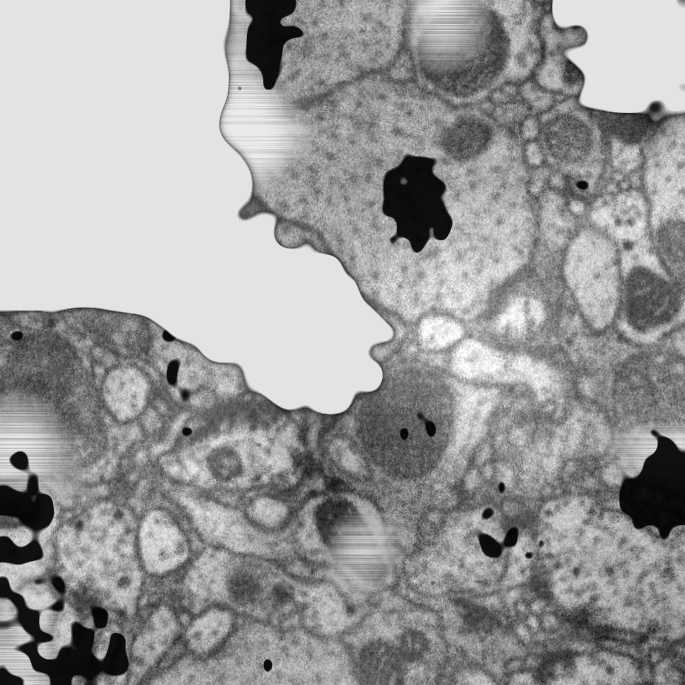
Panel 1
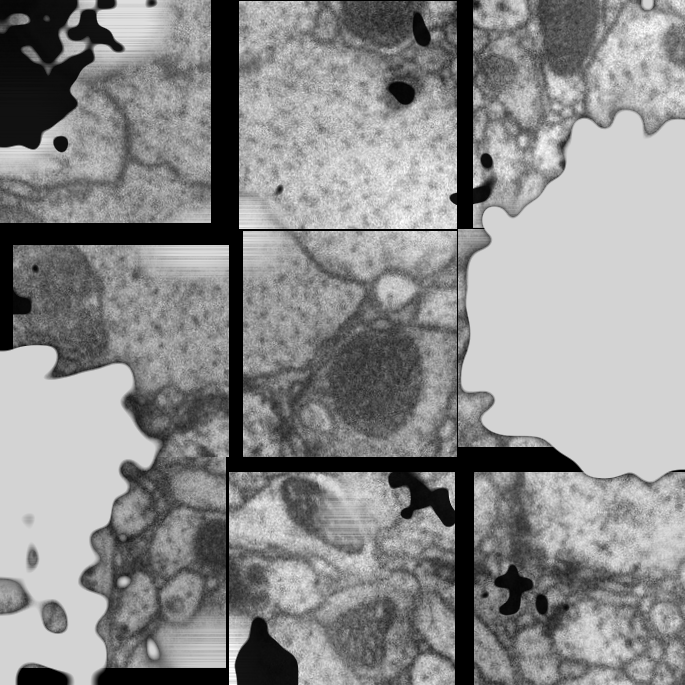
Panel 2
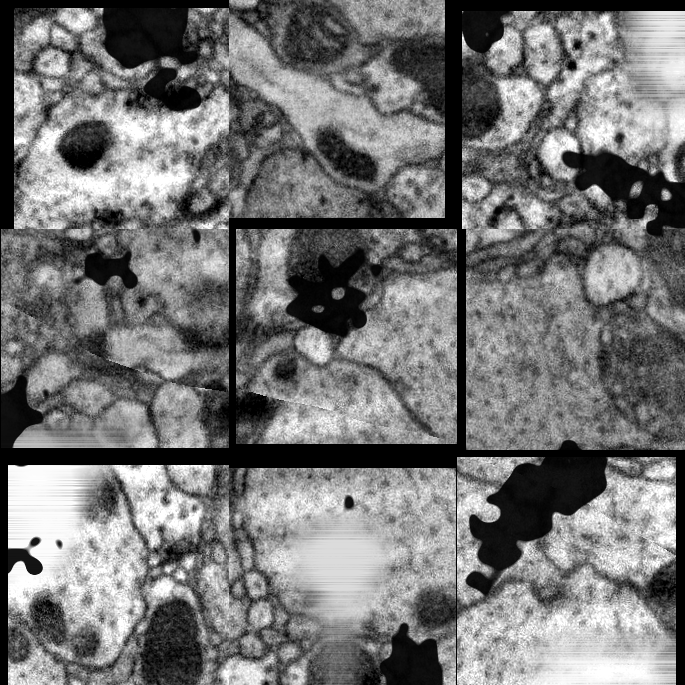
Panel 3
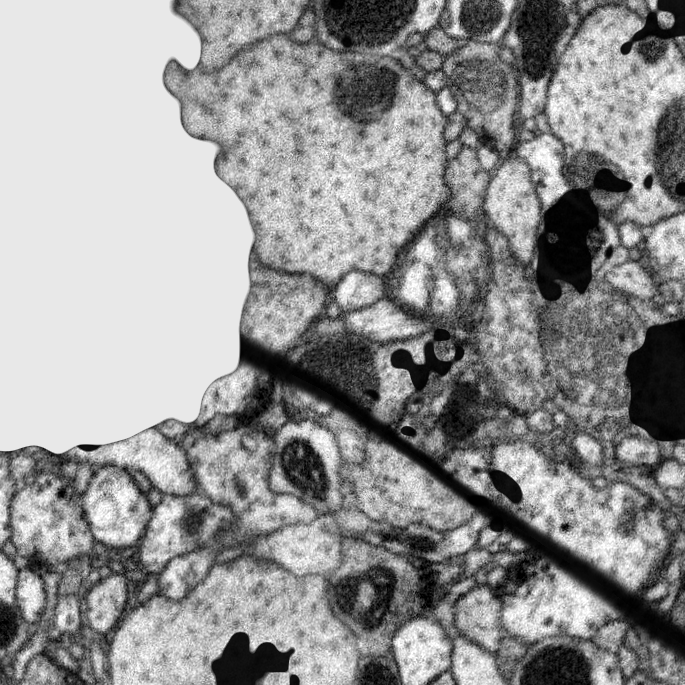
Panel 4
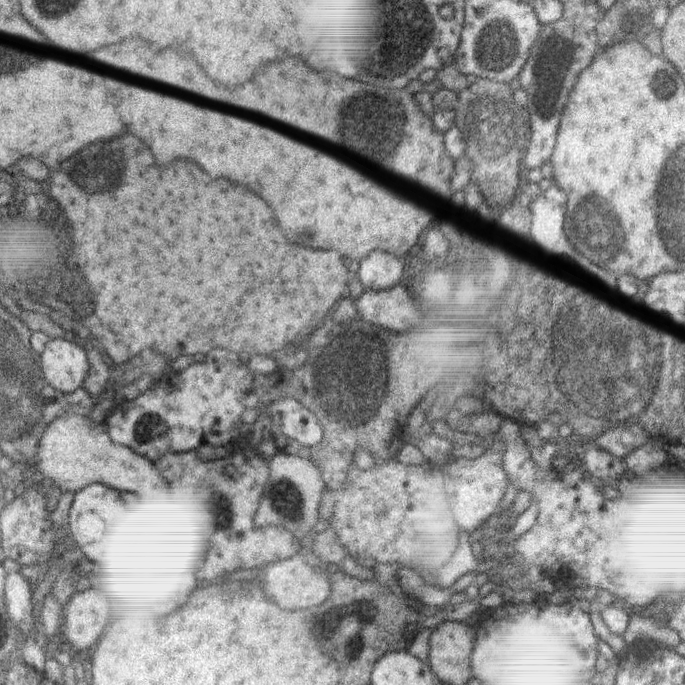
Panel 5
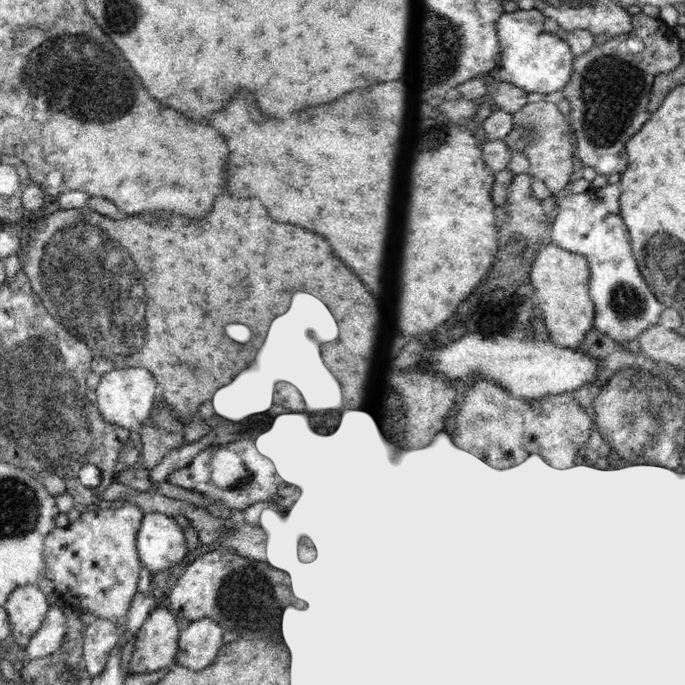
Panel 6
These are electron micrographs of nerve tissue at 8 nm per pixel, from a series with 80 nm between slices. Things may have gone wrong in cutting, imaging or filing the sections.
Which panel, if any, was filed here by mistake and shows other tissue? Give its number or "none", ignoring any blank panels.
none

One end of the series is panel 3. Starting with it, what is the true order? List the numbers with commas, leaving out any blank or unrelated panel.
3, 6, 2, 1, 4, 5

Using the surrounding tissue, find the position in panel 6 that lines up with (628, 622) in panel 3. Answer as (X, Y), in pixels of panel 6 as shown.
(158, 68)

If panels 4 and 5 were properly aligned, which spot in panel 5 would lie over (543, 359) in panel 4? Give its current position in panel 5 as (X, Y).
(552, 368)

